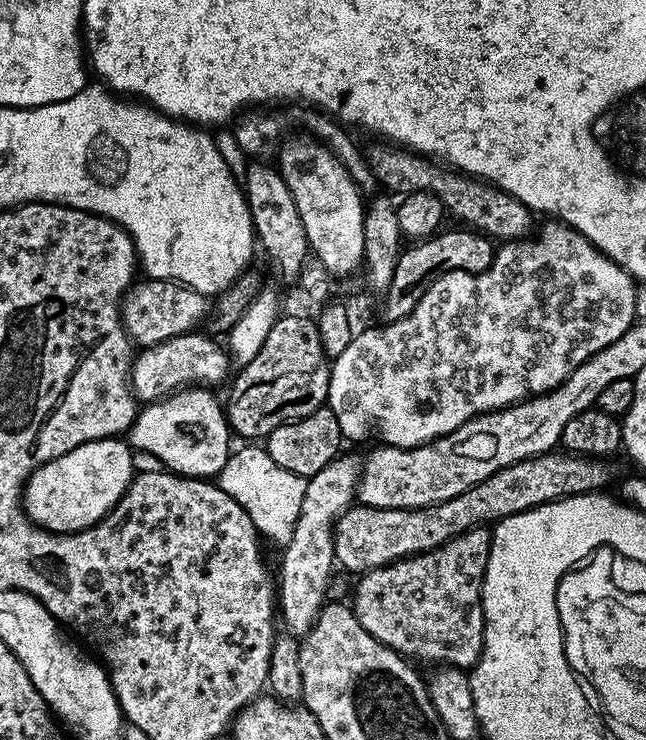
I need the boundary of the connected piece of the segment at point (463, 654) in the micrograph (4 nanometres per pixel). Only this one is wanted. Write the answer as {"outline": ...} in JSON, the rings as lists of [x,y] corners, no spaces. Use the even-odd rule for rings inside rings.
{"outline":[[[487,527],[471,528],[447,540],[441,548],[422,552],[419,556],[407,556],[363,573],[357,579],[360,581],[356,584],[356,597],[350,600],[358,622],[362,622],[362,630],[413,661],[425,660],[431,666],[471,669],[480,661],[480,651],[484,649],[482,586],[491,545],[492,533]]]}

